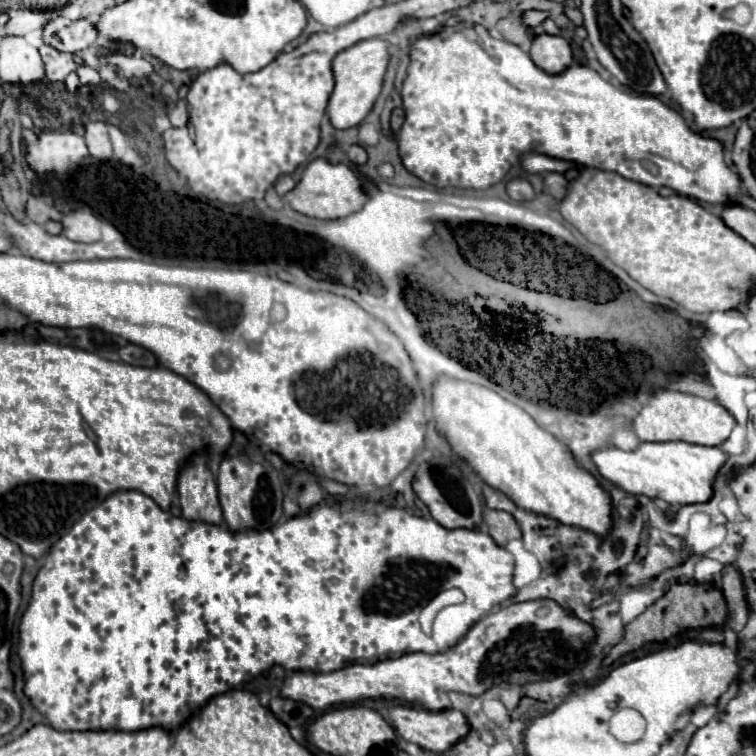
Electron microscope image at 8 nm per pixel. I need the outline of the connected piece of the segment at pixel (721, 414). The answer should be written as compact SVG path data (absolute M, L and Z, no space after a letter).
M658 389L648 395L648 403L640 407L632 419L632 431L642 441L668 441L684 439L698 445L720 445L734 427L734 417L722 409L716 401L708 401L696 395L686 395L680 391Z

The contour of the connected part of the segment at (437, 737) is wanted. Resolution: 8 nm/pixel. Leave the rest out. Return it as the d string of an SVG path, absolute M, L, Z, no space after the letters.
M394 705L388 709L388 723L394 727L396 735L420 745L422 749L442 753L446 751L452 743L456 743L462 735L468 733L468 721L464 715L456 709L442 709L442 711L428 711L418 705Z

